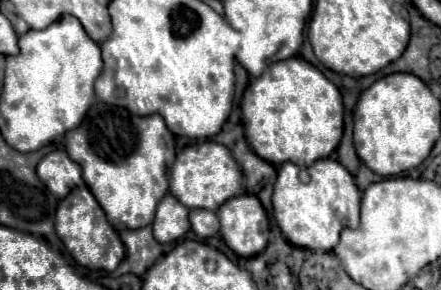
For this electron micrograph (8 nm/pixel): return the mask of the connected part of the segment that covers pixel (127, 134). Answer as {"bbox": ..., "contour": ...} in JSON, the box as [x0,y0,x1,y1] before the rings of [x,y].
{"bbox":[65,101,175,229],"contour":[[[99,101],[89,109],[83,123],[65,135],[65,149],[69,157],[73,157],[73,161],[81,165],[87,187],[97,197],[99,205],[105,209],[105,215],[109,217],[109,223],[113,227],[125,225],[129,229],[139,229],[153,223],[155,207],[169,189],[169,179],[167,179],[169,163],[173,163],[175,159],[175,137],[167,129],[159,113],[137,117],[121,107],[111,107]]]}

